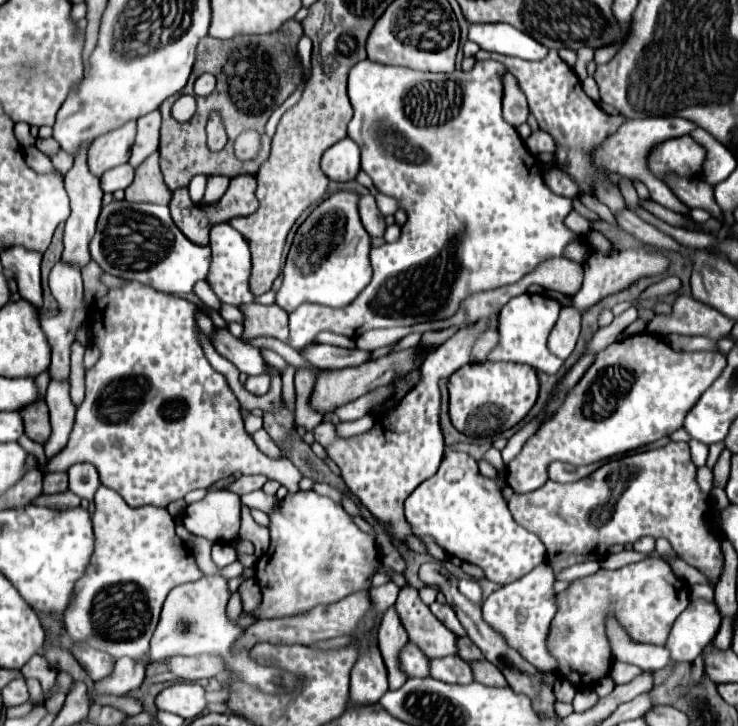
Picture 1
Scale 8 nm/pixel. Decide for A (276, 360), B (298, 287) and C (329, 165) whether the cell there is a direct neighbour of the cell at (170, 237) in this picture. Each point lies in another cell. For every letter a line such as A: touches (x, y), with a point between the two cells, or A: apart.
A: apart
B: apart
C: apart

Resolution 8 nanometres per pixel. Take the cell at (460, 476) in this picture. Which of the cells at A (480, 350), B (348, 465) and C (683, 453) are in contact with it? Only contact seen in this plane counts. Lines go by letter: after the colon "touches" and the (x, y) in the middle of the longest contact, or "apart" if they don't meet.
A: apart
B: touches (414, 489)
C: touches (528, 530)

